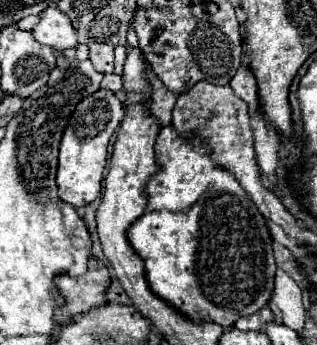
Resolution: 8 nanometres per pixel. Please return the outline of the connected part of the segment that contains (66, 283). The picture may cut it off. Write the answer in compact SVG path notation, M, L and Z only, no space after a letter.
M90 258L88 274L82 278L70 278L68 274L58 276L56 290L64 298L64 306L56 310L56 320L58 316L64 320L68 316L76 316L80 312L104 306L108 286L110 286L108 268L98 258Z

